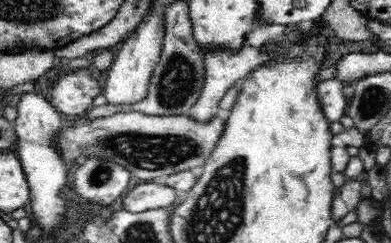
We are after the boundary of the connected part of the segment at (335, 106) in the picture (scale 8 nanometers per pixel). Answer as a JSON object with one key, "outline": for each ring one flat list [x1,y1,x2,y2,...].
{"outline":[[333,78,316,85,315,94,317,94,319,106,329,122,339,121,343,115,346,115,349,99,343,95,343,88,344,83]]}

